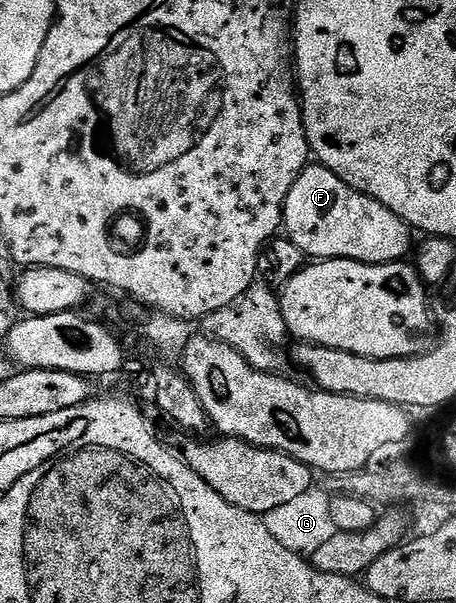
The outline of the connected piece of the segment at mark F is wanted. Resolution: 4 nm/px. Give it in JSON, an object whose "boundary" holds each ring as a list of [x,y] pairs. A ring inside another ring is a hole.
{"boundary":[[[310,164],[297,177],[285,201],[283,230],[310,259],[346,258],[356,262],[400,262],[409,250],[411,227],[371,196],[351,188],[335,172]]]}

